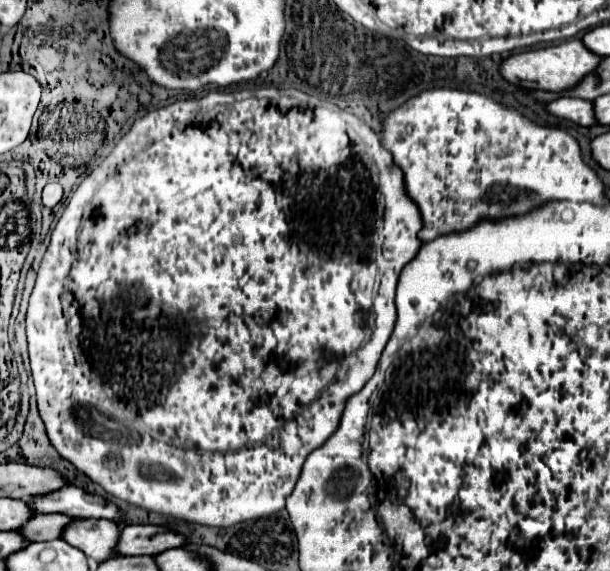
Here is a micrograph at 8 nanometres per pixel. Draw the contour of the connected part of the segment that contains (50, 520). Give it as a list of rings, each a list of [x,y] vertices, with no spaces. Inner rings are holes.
[[[35,515],[21,531],[29,541],[53,541],[53,539],[61,539],[63,529],[71,523],[73,519],[67,515]]]

